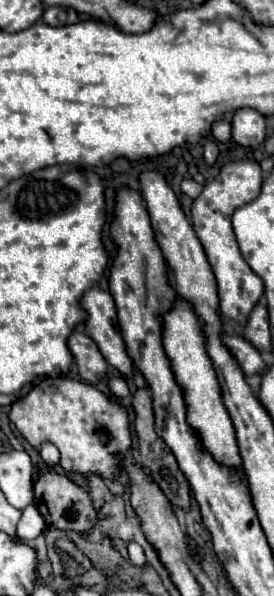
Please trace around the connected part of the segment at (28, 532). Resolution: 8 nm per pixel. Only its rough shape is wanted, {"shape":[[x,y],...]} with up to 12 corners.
{"shape":[[31,504],[23,510],[17,534],[31,540],[43,534],[45,522]]}

